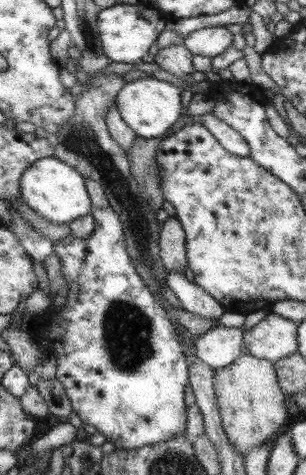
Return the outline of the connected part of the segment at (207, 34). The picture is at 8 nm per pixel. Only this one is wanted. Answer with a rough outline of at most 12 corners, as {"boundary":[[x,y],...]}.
{"boundary":[[226,27],[190,33],[183,45],[210,59],[233,45]]}

